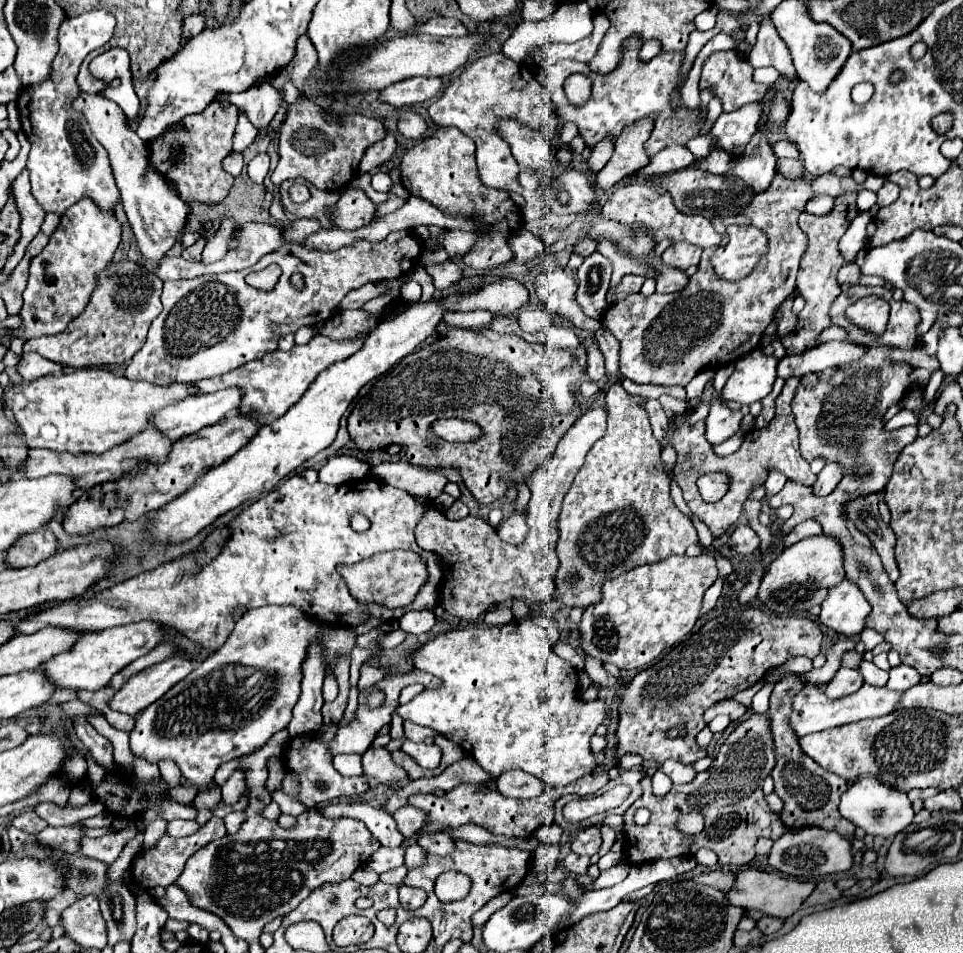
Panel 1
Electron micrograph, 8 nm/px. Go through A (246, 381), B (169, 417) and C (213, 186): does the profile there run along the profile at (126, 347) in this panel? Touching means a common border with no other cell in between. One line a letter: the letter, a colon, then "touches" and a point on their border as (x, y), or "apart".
A: apart
B: apart
C: apart

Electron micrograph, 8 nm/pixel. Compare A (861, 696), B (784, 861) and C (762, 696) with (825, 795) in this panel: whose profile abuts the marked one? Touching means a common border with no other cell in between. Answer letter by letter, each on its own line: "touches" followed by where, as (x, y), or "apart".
A: touches (791, 712)
B: touches (823, 828)
C: touches (769, 697)

